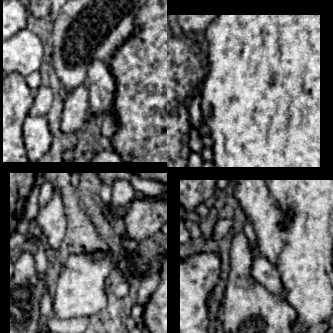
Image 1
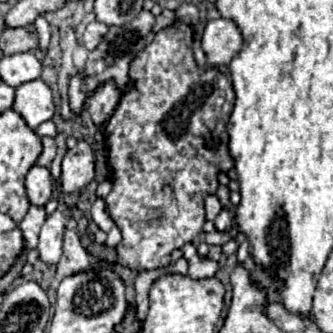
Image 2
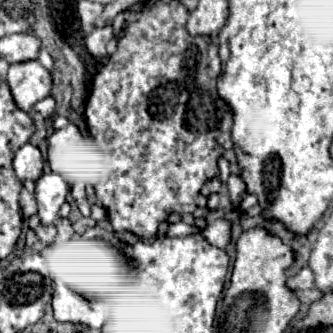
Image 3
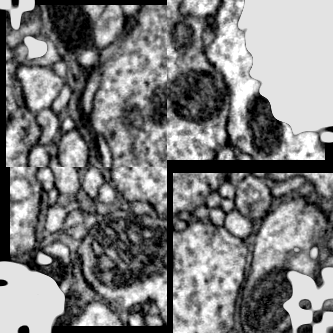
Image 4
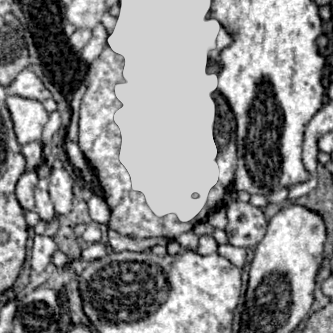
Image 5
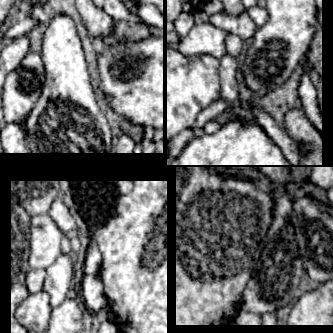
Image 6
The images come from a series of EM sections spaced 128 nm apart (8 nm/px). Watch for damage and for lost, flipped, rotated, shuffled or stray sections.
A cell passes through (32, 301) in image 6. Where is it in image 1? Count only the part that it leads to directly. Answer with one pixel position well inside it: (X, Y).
(37, 136)

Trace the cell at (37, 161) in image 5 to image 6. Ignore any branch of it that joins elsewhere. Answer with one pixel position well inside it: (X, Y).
(34, 279)

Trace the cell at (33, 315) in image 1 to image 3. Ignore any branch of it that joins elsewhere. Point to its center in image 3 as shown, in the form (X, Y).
(25, 288)

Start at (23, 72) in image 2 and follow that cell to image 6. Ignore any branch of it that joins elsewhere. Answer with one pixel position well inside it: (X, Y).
(58, 213)

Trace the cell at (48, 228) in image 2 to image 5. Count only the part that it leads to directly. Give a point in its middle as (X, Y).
(44, 206)

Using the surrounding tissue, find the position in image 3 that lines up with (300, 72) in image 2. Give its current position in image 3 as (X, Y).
(286, 40)

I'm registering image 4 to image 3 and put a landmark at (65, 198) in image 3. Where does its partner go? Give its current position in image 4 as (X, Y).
(79, 186)

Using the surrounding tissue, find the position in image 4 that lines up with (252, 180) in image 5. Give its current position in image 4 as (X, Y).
(252, 143)

